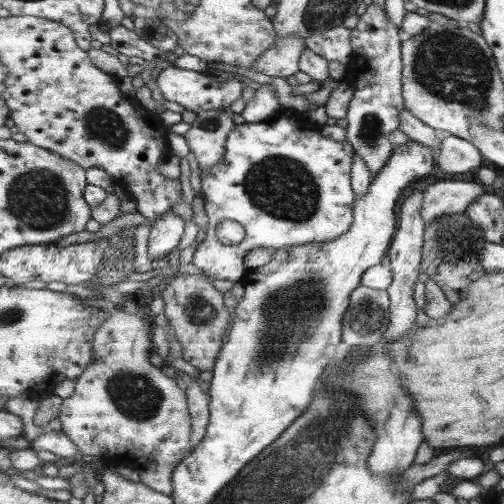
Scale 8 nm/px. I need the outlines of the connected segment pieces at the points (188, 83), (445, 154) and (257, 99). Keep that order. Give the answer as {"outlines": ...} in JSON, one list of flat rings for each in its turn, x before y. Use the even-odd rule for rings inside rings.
{"outlines":[[[174,65,157,72,156,79,167,101,177,102,186,110,195,113,211,109,229,108,235,100,241,98,243,87,247,86,238,79,223,80,219,76,213,78,211,74,206,72,183,69]],[[444,135,437,167,443,172,463,174,485,165,483,153,472,142,455,135]],[[266,84,246,103,241,115,247,123,260,123,278,117,282,110,283,107,275,95,275,88]]]}

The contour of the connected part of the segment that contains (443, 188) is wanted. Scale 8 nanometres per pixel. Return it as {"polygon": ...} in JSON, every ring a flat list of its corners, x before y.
{"polygon":[[441,180,429,182,426,189,421,214,426,226,435,218,466,213,480,196,491,191,489,187,475,180,442,180,443,182]]}

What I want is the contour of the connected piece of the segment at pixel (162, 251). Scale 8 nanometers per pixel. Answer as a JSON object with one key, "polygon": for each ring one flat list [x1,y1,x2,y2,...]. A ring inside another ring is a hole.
{"polygon":[[165,212,161,218,151,224,148,240,148,256,153,261,167,258,175,251,185,234,185,220,175,212]]}

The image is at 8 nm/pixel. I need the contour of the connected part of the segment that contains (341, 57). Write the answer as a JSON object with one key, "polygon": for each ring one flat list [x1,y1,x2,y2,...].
{"polygon":[[343,25,310,36,306,40,306,46,328,61,336,60,347,66,354,55,352,30]]}

